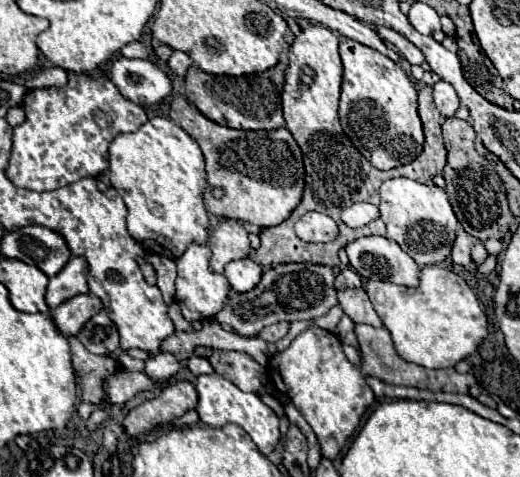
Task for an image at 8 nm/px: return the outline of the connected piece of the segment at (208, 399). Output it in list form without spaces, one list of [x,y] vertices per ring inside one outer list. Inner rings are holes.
[[[204,374],[198,376],[196,380],[196,390],[198,390],[198,414],[200,420],[208,426],[224,426],[228,422],[234,422],[238,426],[242,426],[252,440],[256,442],[256,446],[260,448],[260,452],[264,456],[272,454],[280,442],[280,418],[274,414],[274,410],[270,406],[266,406],[258,394],[252,392],[242,392],[240,388],[236,388],[232,382],[228,382],[226,378],[222,378],[220,374]]]

